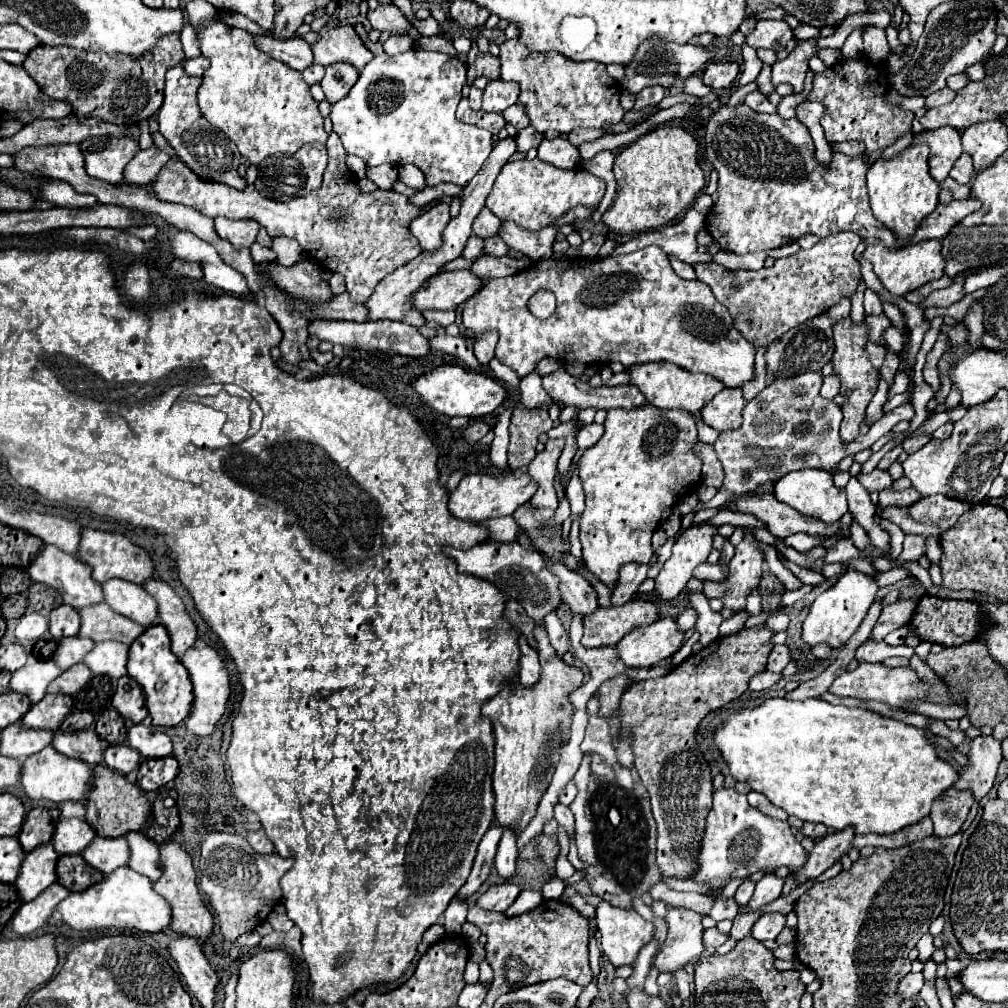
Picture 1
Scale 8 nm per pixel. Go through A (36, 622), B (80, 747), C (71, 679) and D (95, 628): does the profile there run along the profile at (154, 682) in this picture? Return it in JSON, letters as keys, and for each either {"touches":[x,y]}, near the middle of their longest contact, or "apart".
{"A":"apart","B":"apart","C":"apart","D":{"touches":[137,638]}}

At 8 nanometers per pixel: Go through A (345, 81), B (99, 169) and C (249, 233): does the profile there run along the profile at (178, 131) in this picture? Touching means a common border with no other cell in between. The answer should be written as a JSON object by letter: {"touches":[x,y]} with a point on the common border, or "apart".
{"A":"apart","B":"apart","C":"apart"}

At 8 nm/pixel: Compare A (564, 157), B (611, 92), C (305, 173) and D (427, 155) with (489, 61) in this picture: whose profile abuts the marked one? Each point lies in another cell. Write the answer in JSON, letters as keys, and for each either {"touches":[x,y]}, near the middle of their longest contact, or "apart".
{"A":"apart","B":{"touches":[500,66]},"C":"apart","D":{"touches":[466,74]}}

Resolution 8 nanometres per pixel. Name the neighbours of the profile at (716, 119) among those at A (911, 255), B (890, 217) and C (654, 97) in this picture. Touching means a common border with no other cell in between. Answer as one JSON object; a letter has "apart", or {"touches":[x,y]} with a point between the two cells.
{"A":{"touches":[887,246]},"B":{"touches":[872,211]},"C":"apart"}

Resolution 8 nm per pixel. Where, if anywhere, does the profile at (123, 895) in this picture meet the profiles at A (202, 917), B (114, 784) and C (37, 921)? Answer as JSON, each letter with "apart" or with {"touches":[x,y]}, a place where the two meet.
{"A":{"touches":[165,901]},"B":"apart","C":{"touches":[62,901]}}

